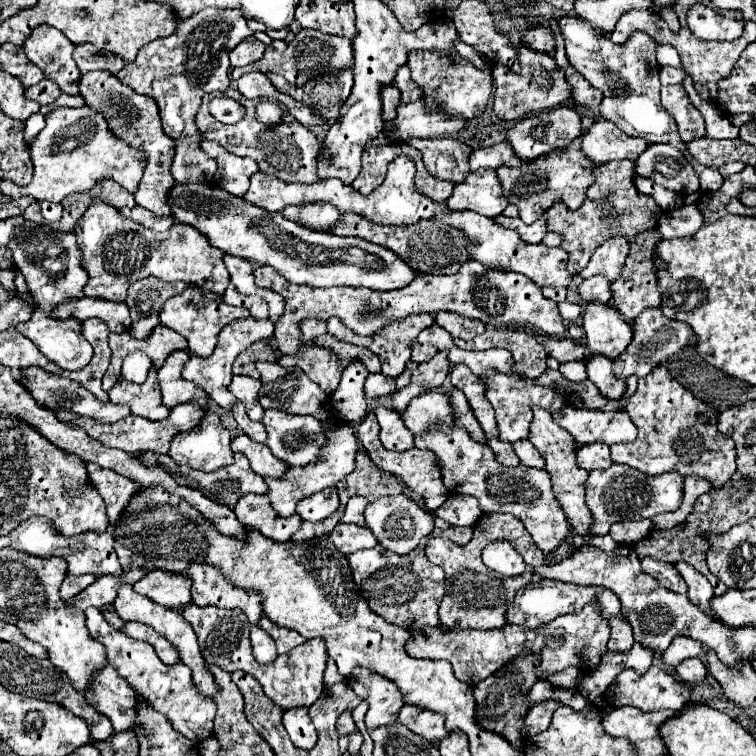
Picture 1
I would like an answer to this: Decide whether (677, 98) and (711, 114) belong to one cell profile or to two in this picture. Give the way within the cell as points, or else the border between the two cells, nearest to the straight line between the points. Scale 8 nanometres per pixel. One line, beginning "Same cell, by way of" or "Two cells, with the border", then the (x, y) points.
Two cells, with the border (683, 83), (689, 95), (689, 100), (699, 110), (702, 119), (704, 119), (706, 126), (705, 136)

